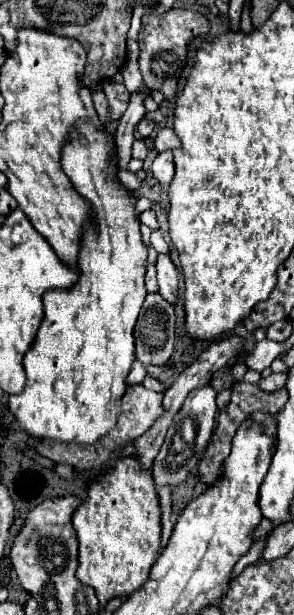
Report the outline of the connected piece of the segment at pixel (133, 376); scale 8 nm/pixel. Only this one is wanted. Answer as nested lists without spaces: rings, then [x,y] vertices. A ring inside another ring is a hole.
[[[135,361],[133,367],[131,367],[131,371],[129,371],[129,375],[127,375],[127,383],[129,383],[129,385],[143,383],[143,377],[145,377],[145,375],[147,375],[147,369],[143,367],[143,363]]]

